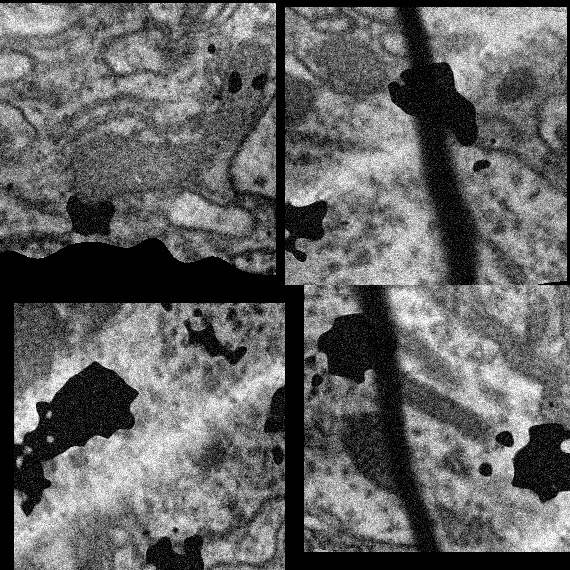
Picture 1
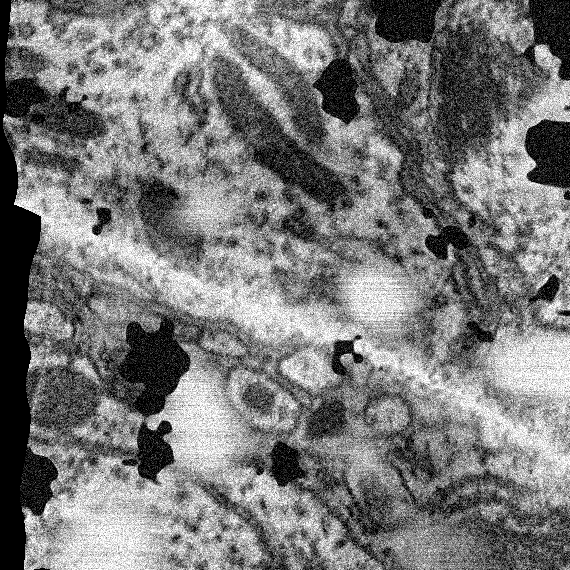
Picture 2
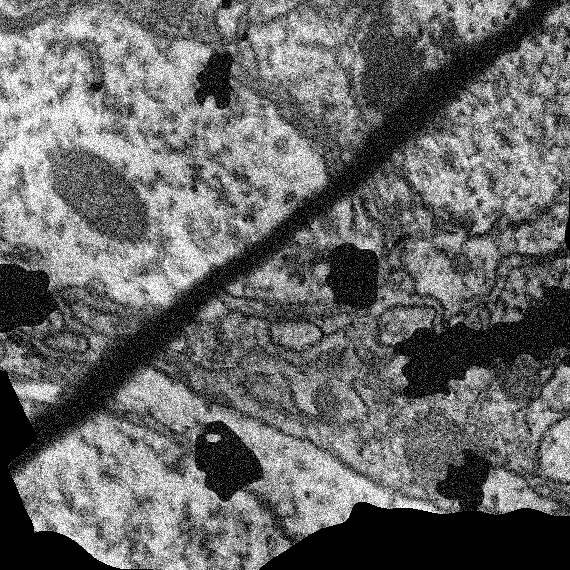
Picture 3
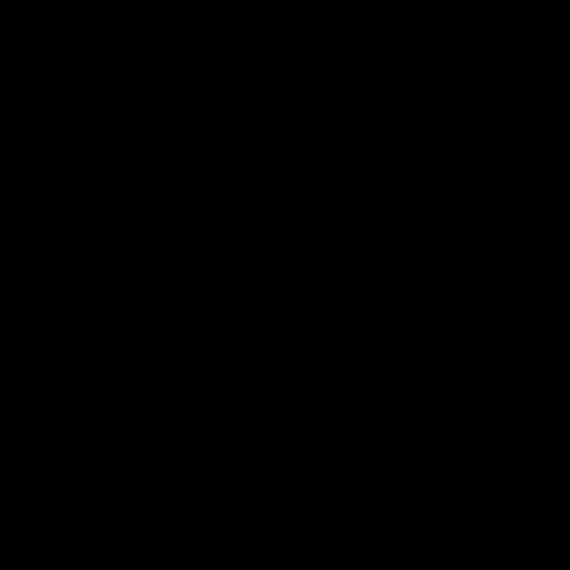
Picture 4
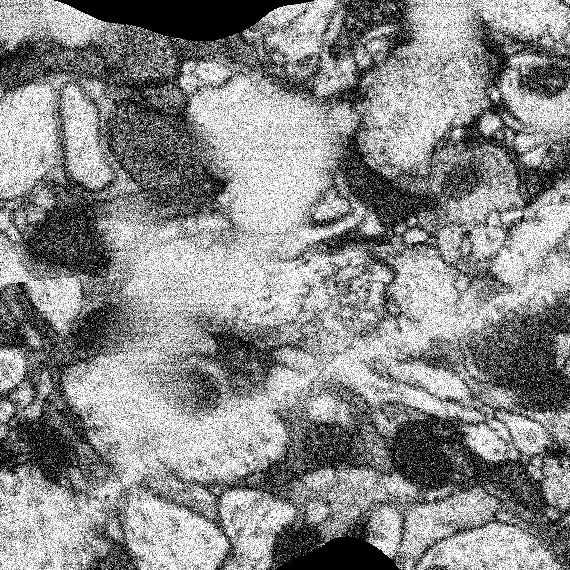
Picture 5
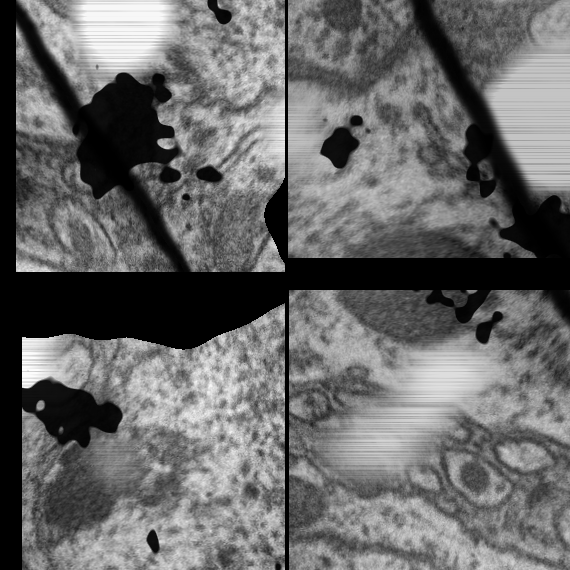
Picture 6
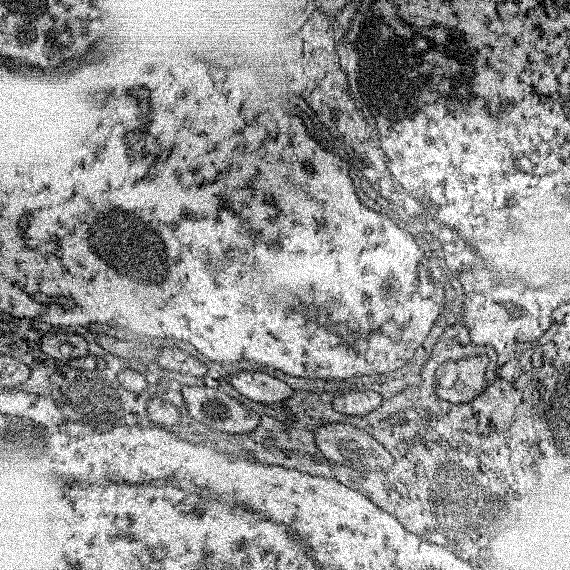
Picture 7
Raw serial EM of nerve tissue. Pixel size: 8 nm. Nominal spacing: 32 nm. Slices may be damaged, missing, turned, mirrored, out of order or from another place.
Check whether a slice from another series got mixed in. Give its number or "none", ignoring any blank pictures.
5

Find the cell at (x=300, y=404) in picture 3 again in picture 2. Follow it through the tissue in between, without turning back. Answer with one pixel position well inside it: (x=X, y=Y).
(x=375, y=486)

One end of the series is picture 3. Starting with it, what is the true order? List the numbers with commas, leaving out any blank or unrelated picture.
3, 7, 6, 1, 2

